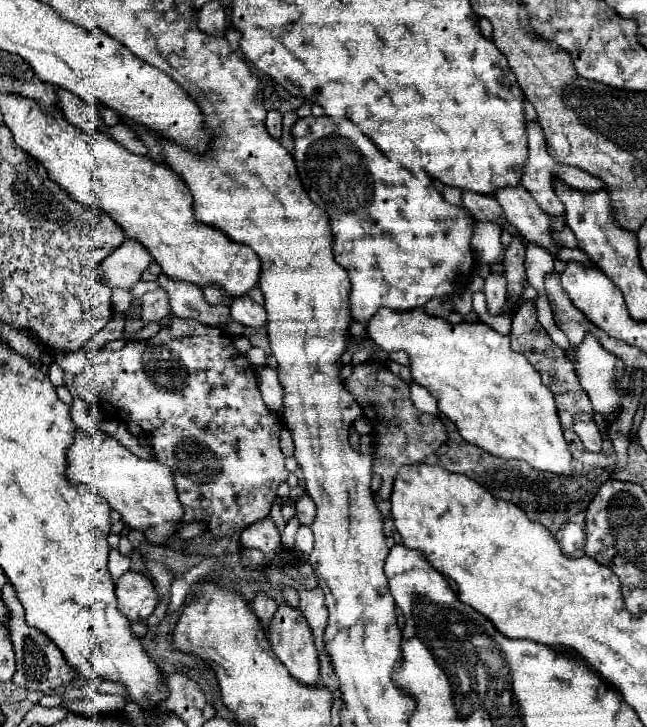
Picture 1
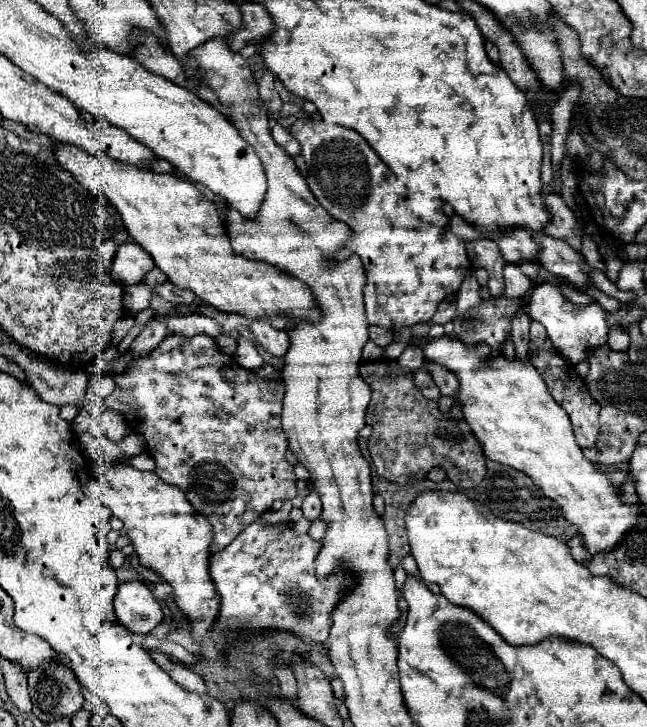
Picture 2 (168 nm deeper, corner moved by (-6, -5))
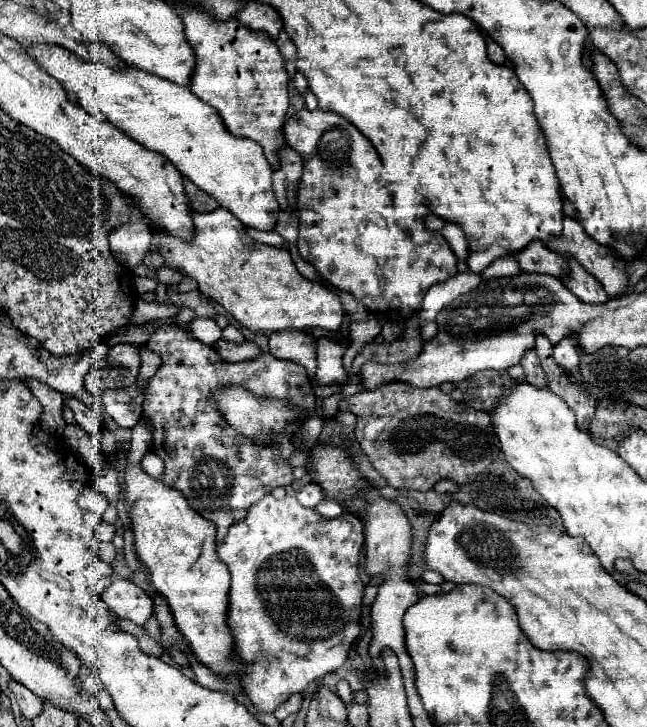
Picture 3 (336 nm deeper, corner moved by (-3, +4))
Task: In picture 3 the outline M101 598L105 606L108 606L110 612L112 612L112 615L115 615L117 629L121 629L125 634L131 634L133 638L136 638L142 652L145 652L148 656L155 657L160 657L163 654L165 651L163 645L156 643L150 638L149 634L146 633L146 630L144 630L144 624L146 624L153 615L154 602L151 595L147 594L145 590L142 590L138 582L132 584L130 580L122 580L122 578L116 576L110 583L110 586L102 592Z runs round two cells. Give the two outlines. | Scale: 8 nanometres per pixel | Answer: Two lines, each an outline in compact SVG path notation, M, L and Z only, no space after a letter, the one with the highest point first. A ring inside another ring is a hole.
M118 576L114 577L110 586L101 594L102 601L108 606L112 615L123 618L125 621L131 621L133 625L144 626L154 612L154 602L151 595L147 594L138 582L132 584L130 580L122 580Z
M115 617L115 623L117 629L121 629L125 634L131 634L133 638L136 638L140 650L148 654L148 656L160 657L165 651L161 643L156 643L150 638L143 626L133 625L131 621L125 621L125 619L118 617Z

